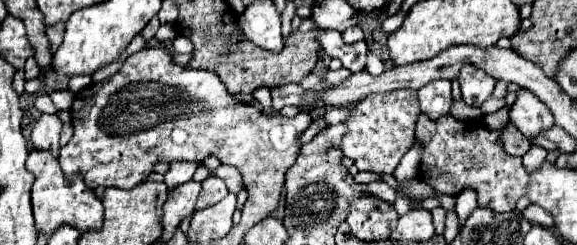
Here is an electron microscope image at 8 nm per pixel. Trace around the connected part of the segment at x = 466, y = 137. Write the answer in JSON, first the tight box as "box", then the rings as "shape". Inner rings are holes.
{"box":[416,115,528,213],"shape":[[[420,115],[416,123],[416,139],[424,145],[420,175],[438,193],[454,195],[472,187],[478,191],[478,205],[498,213],[512,211],[516,201],[524,195],[528,173],[522,165],[522,157],[512,157],[502,151],[498,131],[488,131],[482,125],[466,125],[452,115],[446,115],[436,123],[426,115]]]}

